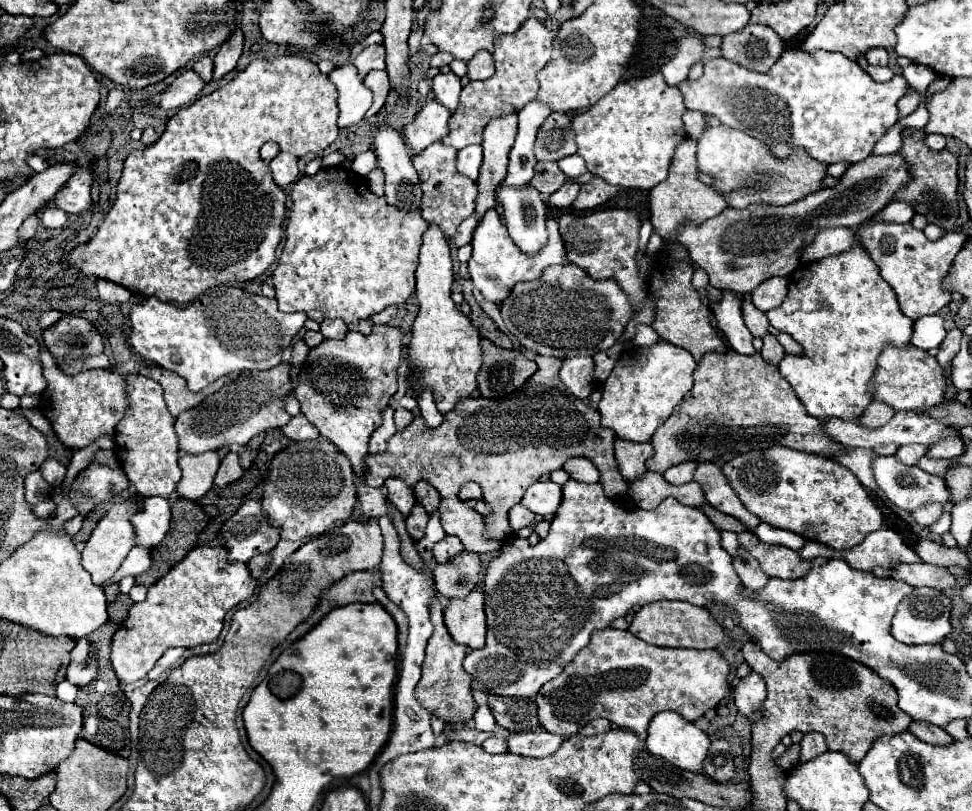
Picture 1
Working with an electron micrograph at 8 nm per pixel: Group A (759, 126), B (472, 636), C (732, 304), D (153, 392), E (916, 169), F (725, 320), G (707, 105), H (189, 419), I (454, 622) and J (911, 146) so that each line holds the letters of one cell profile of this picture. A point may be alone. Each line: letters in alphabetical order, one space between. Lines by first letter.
A G
B I
C F
D
E J
H

